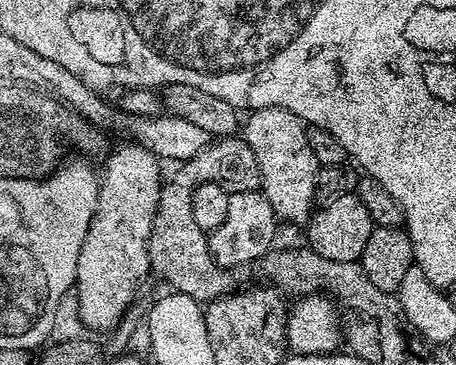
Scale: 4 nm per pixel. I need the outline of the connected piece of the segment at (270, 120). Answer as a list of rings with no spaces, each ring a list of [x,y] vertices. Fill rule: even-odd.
[[[266,106],[247,113],[242,124],[242,138],[254,150],[260,171],[259,191],[274,206],[281,221],[307,225],[316,200],[316,173],[318,165],[307,142],[307,127],[290,110]]]

